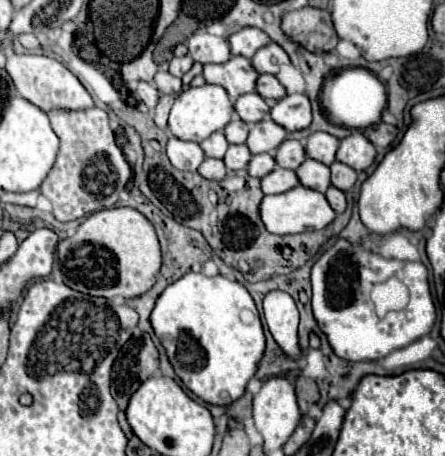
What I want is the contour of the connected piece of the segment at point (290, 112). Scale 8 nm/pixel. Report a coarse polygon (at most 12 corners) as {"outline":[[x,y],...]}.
{"outline":[[288,94],[270,116],[288,132],[312,122],[306,94]]}

